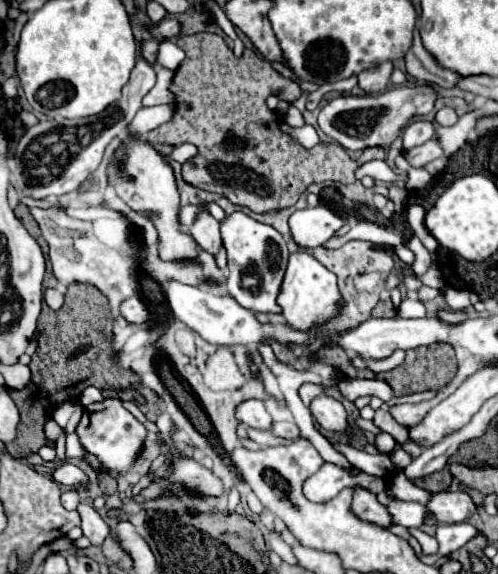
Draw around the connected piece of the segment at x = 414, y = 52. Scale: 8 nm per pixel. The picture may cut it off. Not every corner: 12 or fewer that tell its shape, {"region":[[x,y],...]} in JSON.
{"region":[[418,30],[404,56],[406,72],[438,86],[458,86],[460,76],[444,70],[424,50]]}

